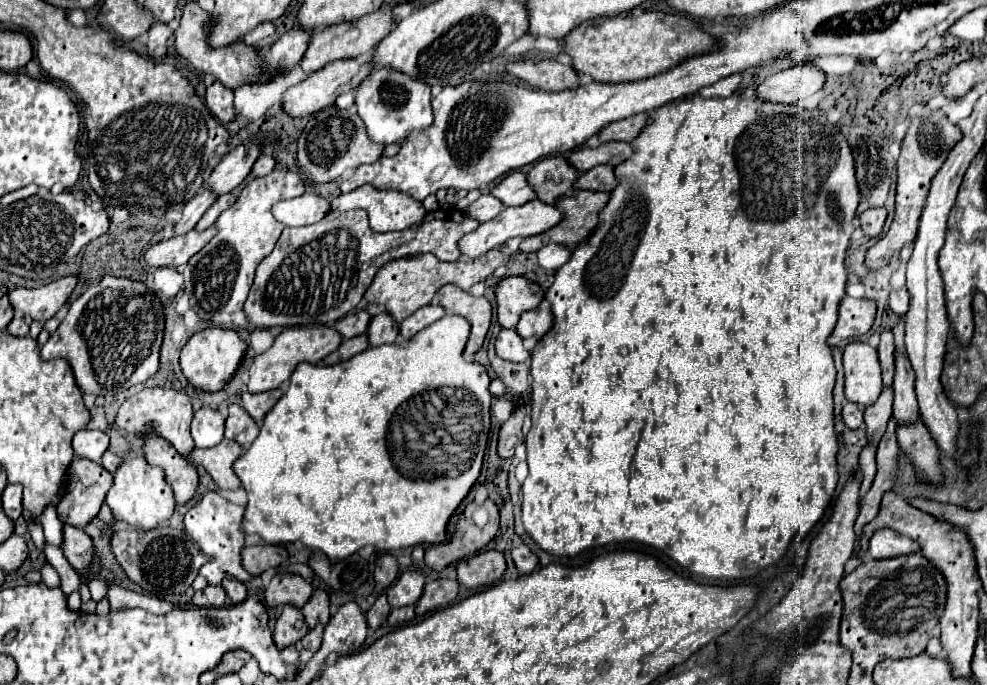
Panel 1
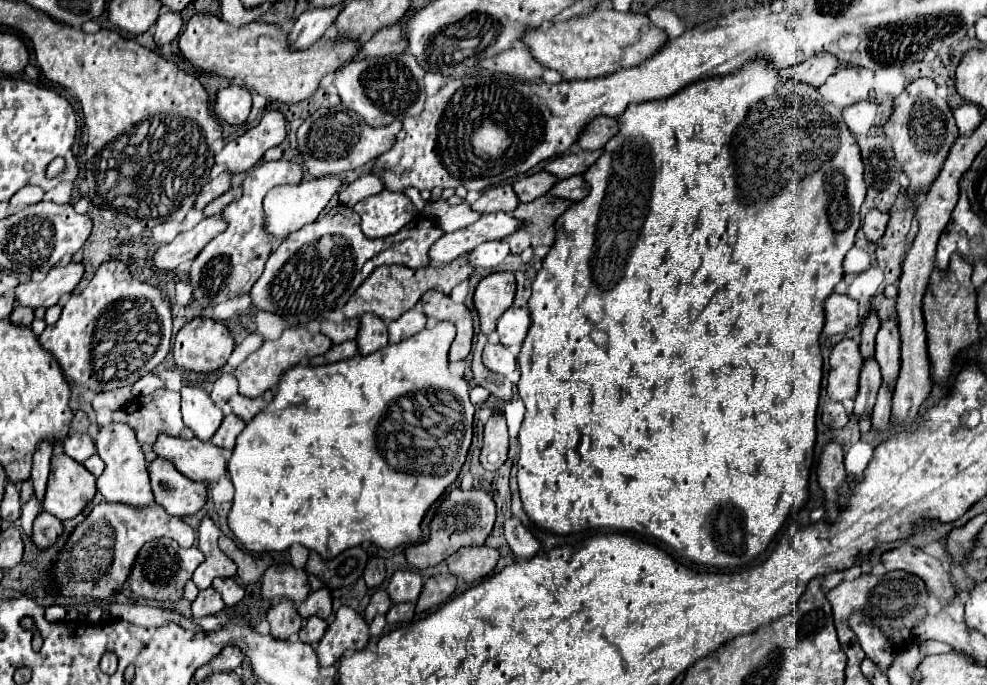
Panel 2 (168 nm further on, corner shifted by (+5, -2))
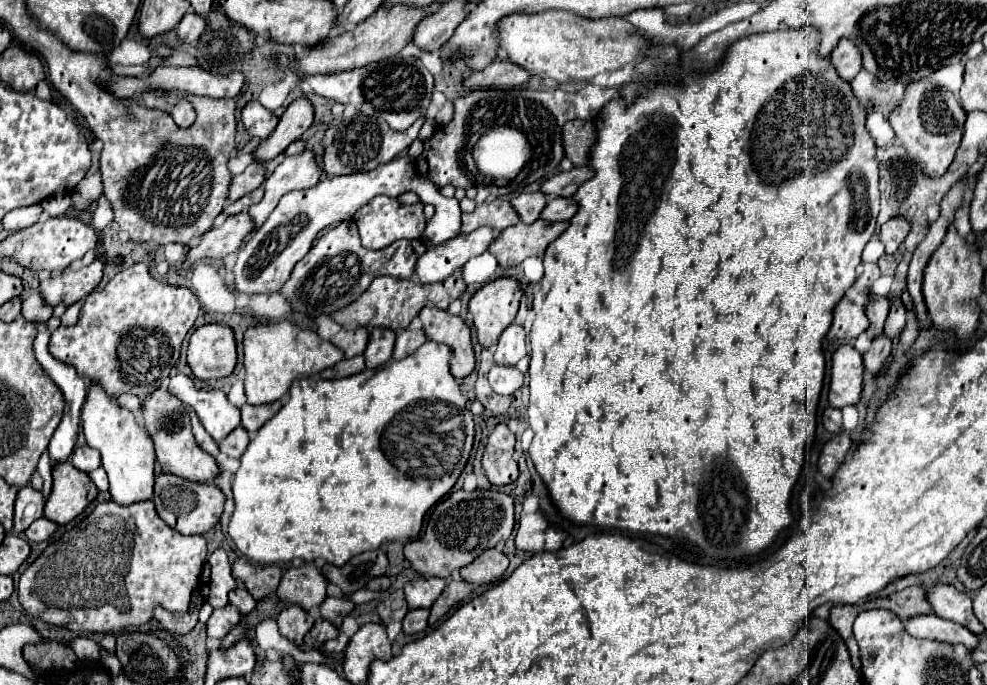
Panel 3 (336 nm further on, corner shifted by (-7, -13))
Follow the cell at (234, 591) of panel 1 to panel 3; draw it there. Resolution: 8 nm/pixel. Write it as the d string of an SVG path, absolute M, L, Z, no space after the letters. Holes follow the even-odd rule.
M233 589L233 591L229 593L229 603L235 605L241 615L251 613L251 611L255 609L255 605L257 605L257 601L249 595L247 589Z

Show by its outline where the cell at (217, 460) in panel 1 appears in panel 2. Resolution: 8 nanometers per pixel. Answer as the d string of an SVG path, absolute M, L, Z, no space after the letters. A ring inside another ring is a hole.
M161 432L153 444L153 452L169 460L181 474L199 482L217 482L227 472L227 460L213 442L183 440Z

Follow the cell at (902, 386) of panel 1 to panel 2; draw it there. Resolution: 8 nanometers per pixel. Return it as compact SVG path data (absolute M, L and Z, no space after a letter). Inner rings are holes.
M895 318L883 320L879 326L879 332L877 332L877 338L875 338L875 358L881 366L885 384L895 384L895 380L897 380L899 366L901 366L899 346L901 346L901 338L899 338L897 320Z

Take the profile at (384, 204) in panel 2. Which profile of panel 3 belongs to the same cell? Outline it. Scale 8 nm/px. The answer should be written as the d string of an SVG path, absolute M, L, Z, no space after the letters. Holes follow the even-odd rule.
M377 195L357 211L355 223L359 225L361 243L367 249L385 249L397 239L419 239L423 235L423 231L425 231L427 219L423 215L423 203L401 205L397 199L391 199L391 197L385 197L385 195Z

